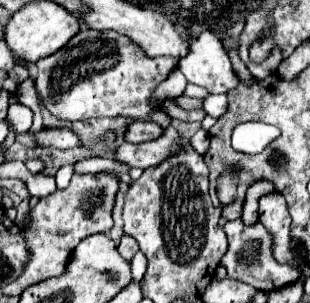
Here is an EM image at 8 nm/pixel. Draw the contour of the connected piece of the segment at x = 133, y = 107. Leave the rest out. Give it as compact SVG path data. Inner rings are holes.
M82 28L60 52L36 62L36 90L52 116L66 122L88 120L96 116L146 118L152 112L148 102L156 84L160 84L178 66L172 58L148 58L126 36L114 30L98 32Z

